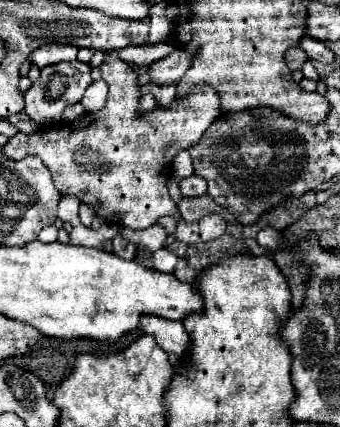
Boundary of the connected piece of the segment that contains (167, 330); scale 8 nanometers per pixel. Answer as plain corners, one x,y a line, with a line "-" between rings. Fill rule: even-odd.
142,316
140,328
156,338
158,346
170,356
170,362
174,366
182,366
182,360
186,358
186,352
190,348
190,336
184,330
182,322
164,320
156,316

